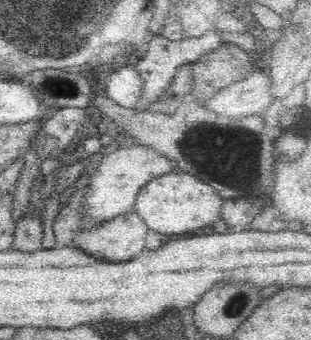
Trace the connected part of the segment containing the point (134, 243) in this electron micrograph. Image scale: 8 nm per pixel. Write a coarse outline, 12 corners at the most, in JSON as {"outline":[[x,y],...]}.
{"outline":[[132,211],[90,229],[72,245],[104,261],[146,249],[146,223]]}

